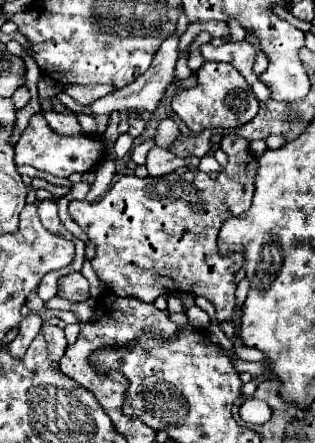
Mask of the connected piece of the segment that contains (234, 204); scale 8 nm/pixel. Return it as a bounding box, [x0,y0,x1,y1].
[69,134,257,320]

